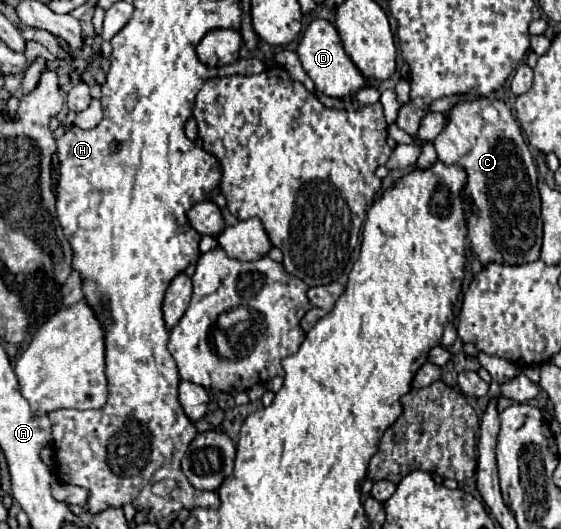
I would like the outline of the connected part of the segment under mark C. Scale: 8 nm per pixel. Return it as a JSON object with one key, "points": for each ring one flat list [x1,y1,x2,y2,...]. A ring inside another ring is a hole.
{"points":[[481,98,459,104,449,110,449,122,439,138,433,140,437,156,443,164,461,166,467,174,463,196,475,204,477,212,467,216,467,238,481,264,523,264,539,258,543,220,537,190,537,168,505,102,497,98],[493,106,499,112,497,122,487,122,483,110]]}

